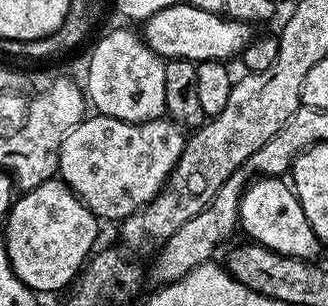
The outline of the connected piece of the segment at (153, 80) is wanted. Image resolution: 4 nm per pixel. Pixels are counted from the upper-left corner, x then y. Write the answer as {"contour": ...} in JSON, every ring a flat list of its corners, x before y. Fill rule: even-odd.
{"contour":[[112,30,92,50,88,58,86,98,97,115,127,122,149,122,165,113,165,59,145,44,132,30]]}

